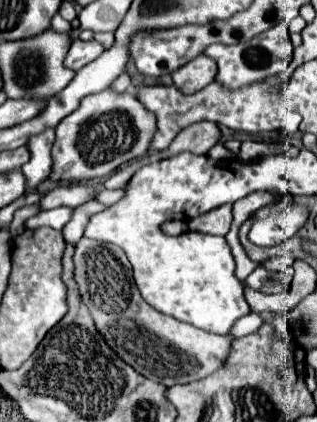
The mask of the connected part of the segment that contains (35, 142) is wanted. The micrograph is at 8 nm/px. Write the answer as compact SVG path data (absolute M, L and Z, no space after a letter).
M48 127L46 131L32 135L26 143L30 151L30 161L22 167L22 173L28 181L28 187L36 187L38 183L46 181L50 175L52 159L50 159L50 149L54 143L54 129Z

